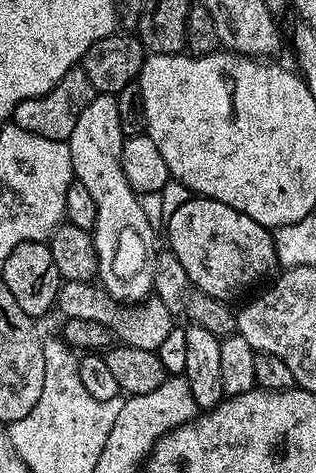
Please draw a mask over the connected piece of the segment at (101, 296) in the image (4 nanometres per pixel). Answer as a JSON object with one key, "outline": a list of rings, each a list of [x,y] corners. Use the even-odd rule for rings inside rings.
{"outline":[[[63,282],[58,288],[57,310],[63,311],[66,319],[83,319],[89,323],[105,323],[112,324],[113,330],[116,332],[123,344],[128,346],[150,350],[157,352],[161,342],[174,326],[174,316],[165,308],[164,303],[158,298],[149,296],[139,304],[133,304],[127,313],[122,315],[113,323],[115,300],[111,299],[105,291],[99,289],[93,282]]]}

